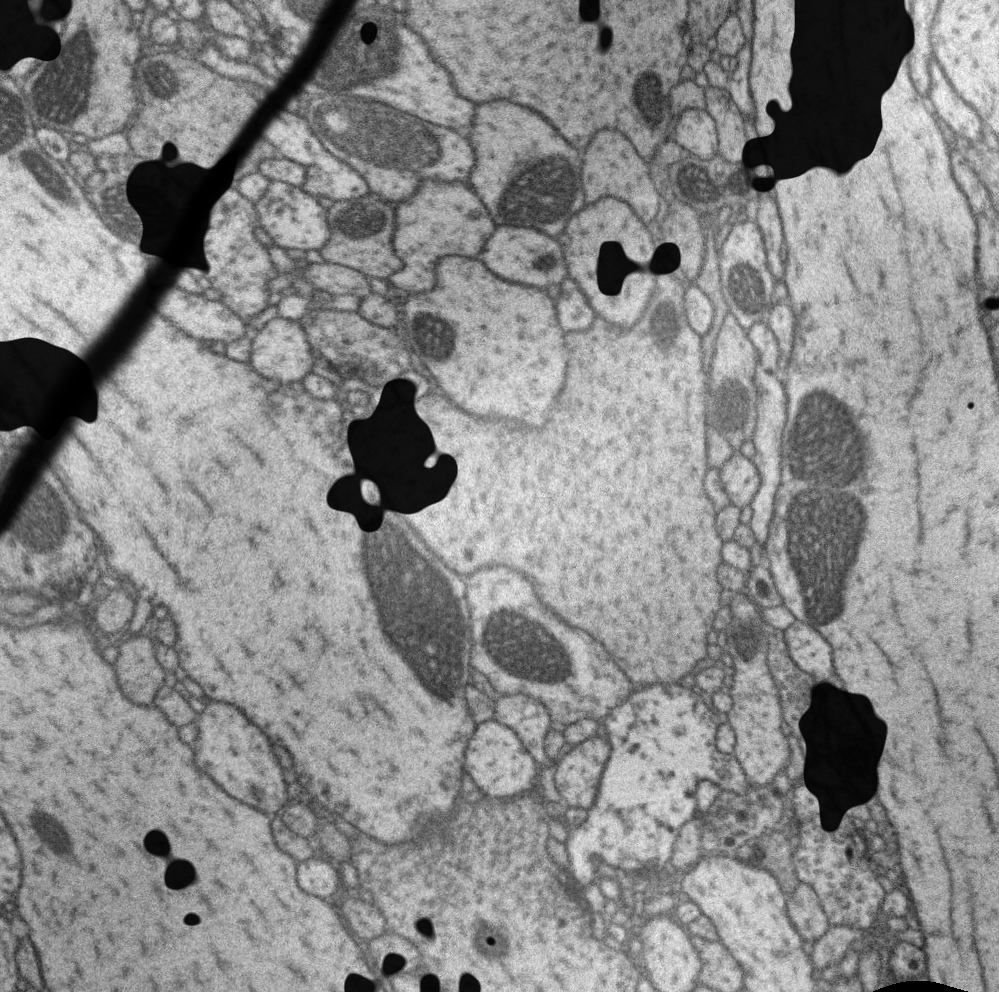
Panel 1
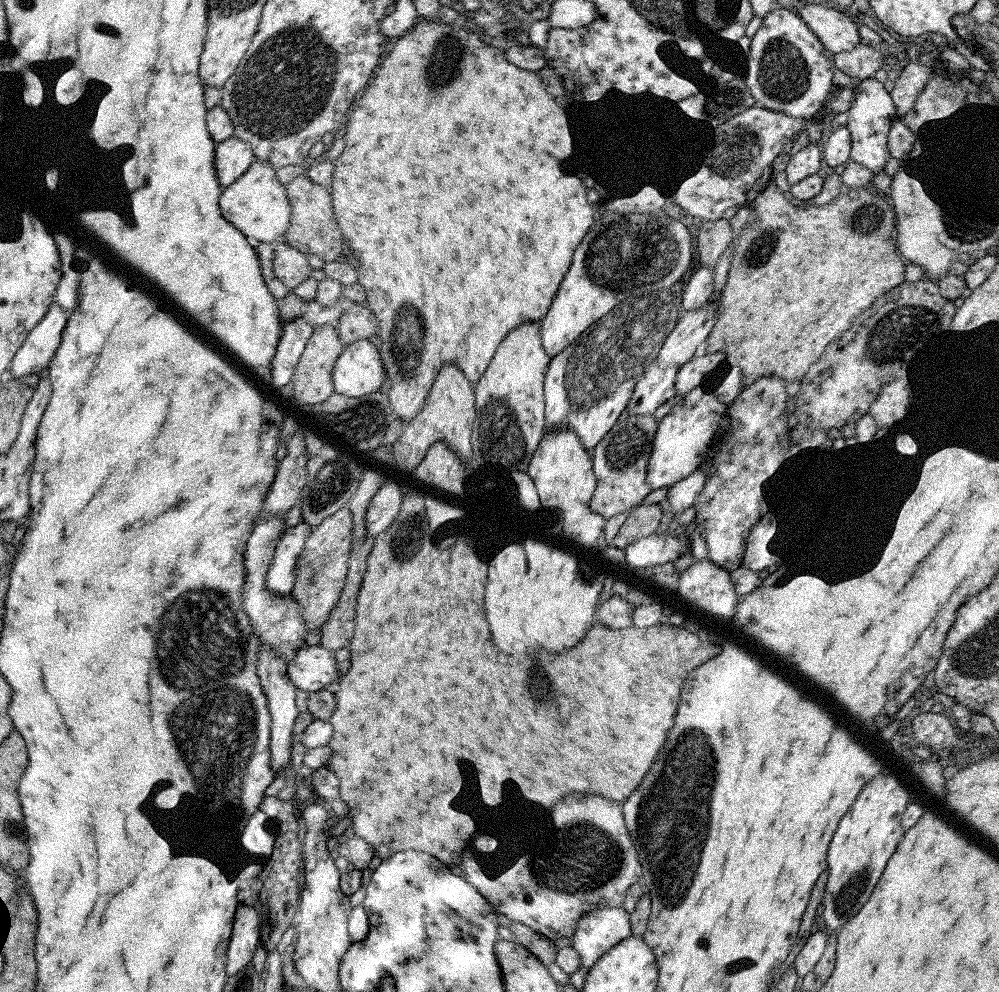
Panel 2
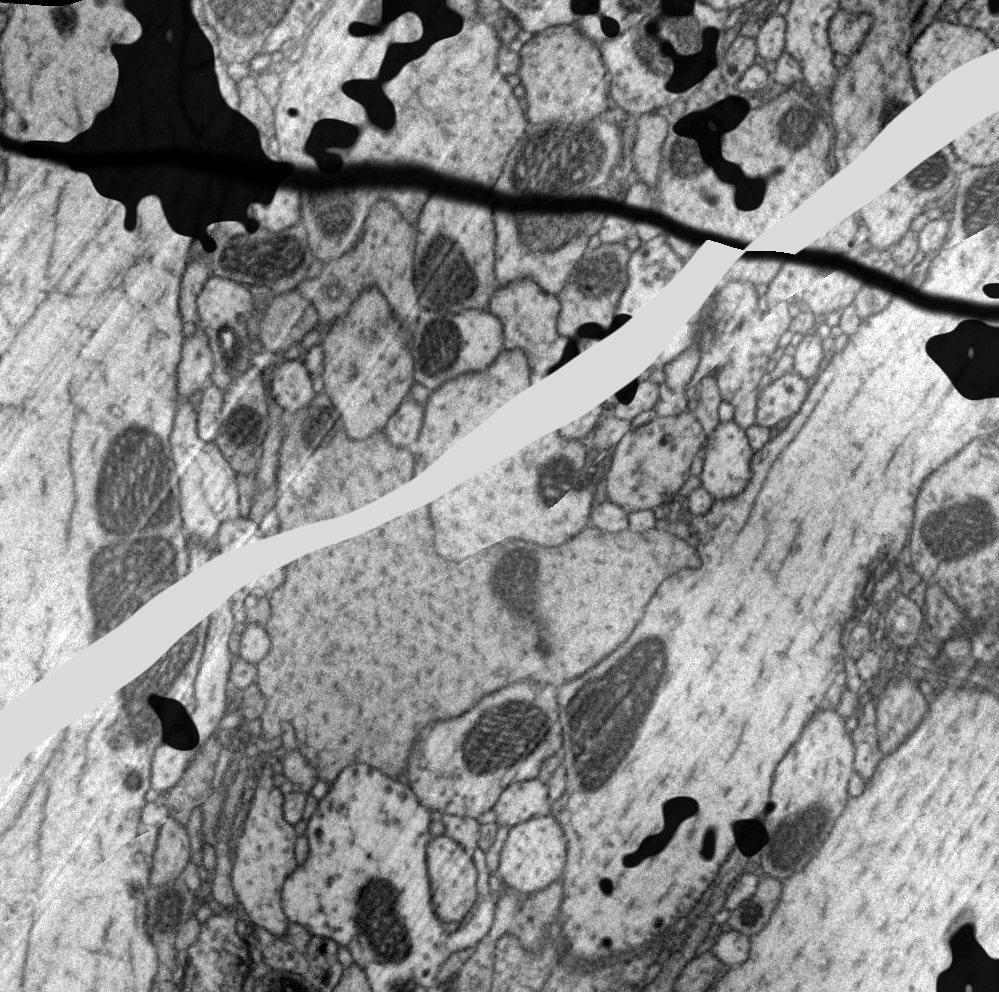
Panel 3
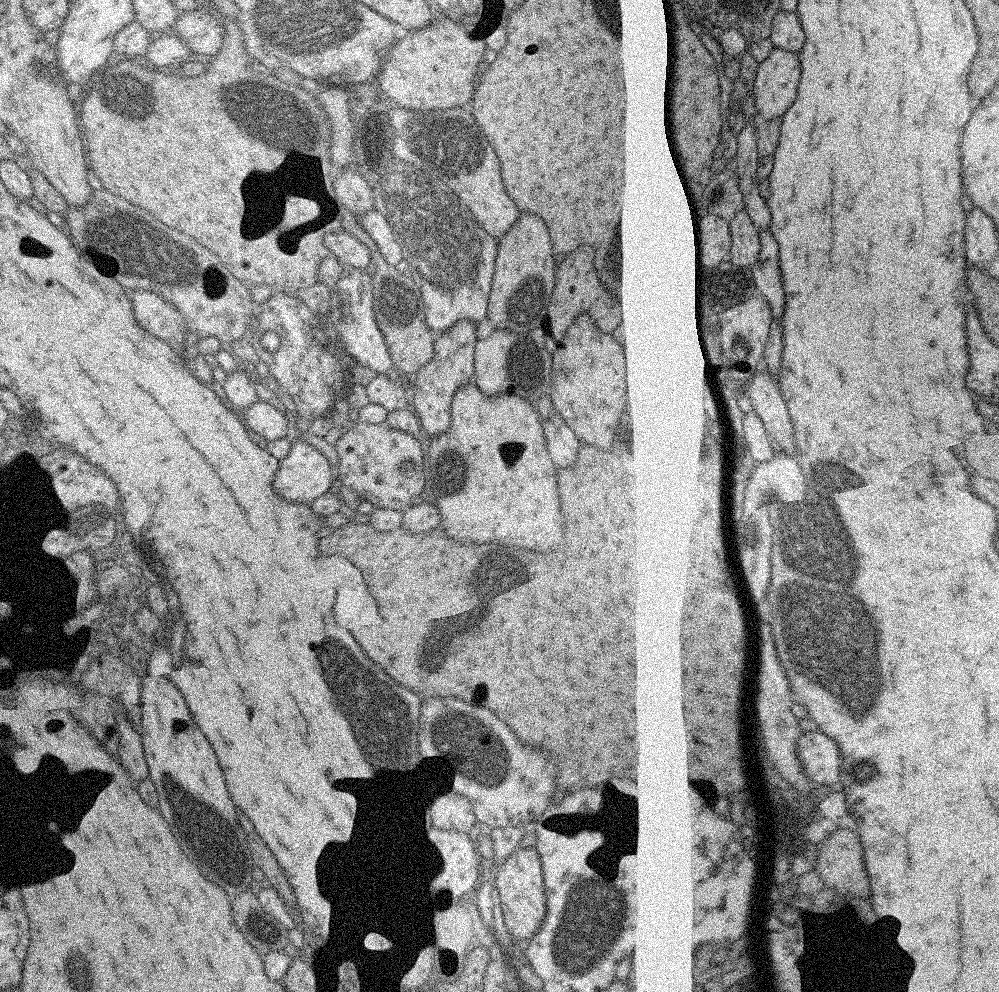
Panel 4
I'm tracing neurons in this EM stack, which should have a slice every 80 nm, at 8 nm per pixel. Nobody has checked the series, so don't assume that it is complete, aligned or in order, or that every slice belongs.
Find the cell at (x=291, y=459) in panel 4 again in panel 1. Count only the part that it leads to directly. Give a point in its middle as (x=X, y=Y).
(x=283, y=355)

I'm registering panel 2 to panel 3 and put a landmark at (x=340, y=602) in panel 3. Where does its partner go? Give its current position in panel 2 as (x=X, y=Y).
(x=405, y=692)

